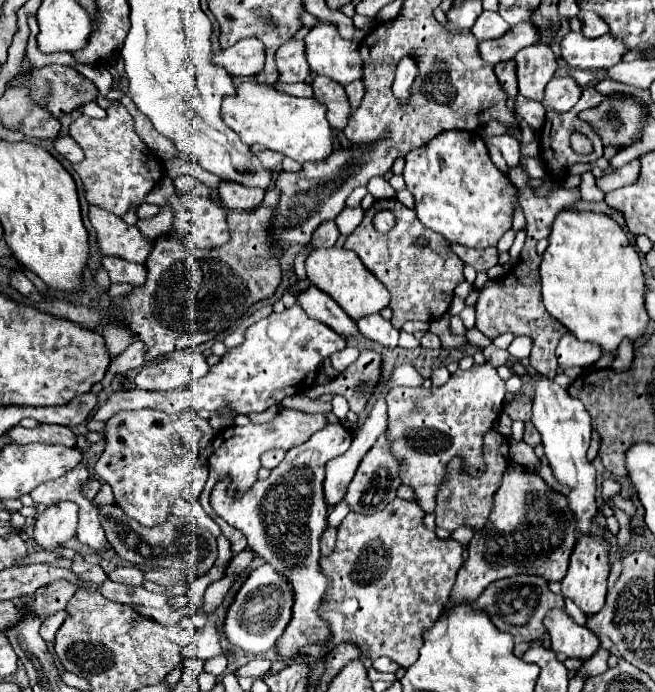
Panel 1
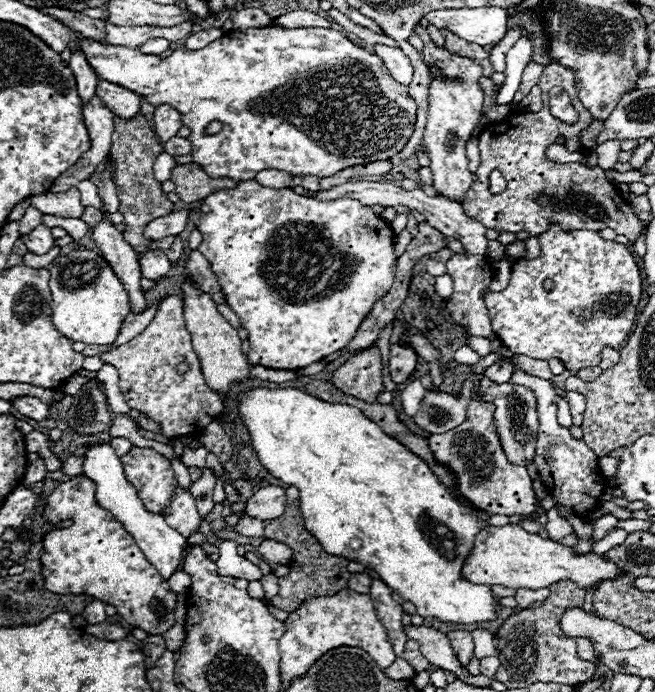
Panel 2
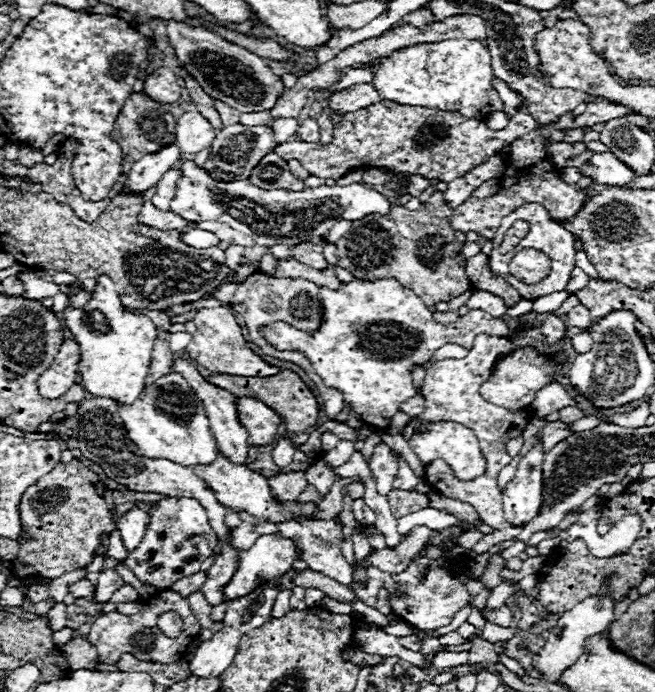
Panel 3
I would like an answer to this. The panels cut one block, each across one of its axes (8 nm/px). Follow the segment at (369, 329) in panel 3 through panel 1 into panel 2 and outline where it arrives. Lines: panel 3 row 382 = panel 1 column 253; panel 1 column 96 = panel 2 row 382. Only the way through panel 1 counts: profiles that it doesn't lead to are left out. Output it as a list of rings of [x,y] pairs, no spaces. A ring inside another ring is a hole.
[[[410,380],[406,388],[400,392],[400,402],[408,416],[413,417],[420,410],[422,396],[424,396],[424,386],[420,384],[420,380]]]

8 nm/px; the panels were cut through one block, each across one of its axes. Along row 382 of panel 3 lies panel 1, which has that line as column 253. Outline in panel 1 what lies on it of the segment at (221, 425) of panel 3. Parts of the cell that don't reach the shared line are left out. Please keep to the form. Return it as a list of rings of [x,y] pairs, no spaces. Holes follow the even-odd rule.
[[[222,182],[220,184],[220,200],[226,208],[238,210],[238,212],[248,212],[260,206],[264,200],[264,190],[260,188],[248,188],[240,186],[236,182]]]

